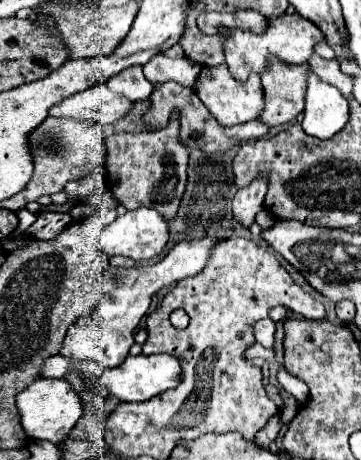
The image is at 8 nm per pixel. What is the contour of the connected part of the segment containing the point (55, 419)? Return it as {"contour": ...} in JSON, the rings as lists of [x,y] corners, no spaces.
{"contour":[[[36,379],[32,385],[16,395],[16,407],[20,415],[20,425],[24,427],[26,435],[30,439],[44,439],[50,443],[60,443],[82,415],[80,397],[74,393],[66,379]]]}

